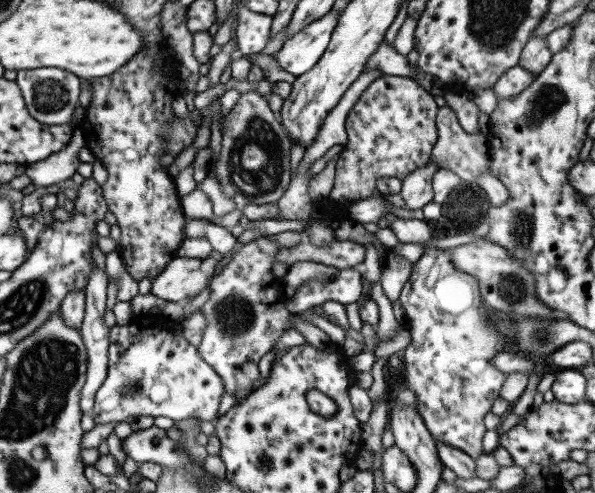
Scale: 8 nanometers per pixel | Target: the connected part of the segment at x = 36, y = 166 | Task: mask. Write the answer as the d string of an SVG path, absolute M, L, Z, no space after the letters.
M75 128L70 141L61 150L26 166L24 174L38 189L53 189L64 179L73 176L80 163L78 152L85 144L83 133Z

